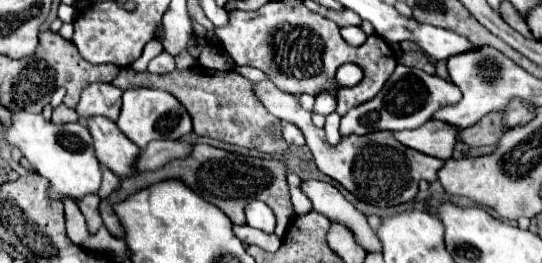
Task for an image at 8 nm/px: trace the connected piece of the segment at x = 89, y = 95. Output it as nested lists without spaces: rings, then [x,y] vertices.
[[[111,84],[87,86],[75,110],[81,120],[87,120],[91,116],[105,116],[115,122],[121,110],[121,94],[123,92]]]

